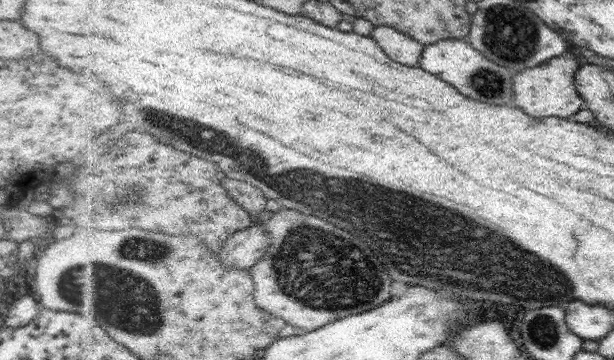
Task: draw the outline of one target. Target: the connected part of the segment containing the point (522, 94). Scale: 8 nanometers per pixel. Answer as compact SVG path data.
M558 56L515 74L517 79L514 79L516 81L514 104L523 107L527 111L527 115L536 118L551 116L567 118L569 115L575 115L585 106L585 101L578 92L578 88L575 87L574 82L580 64L573 57Z

